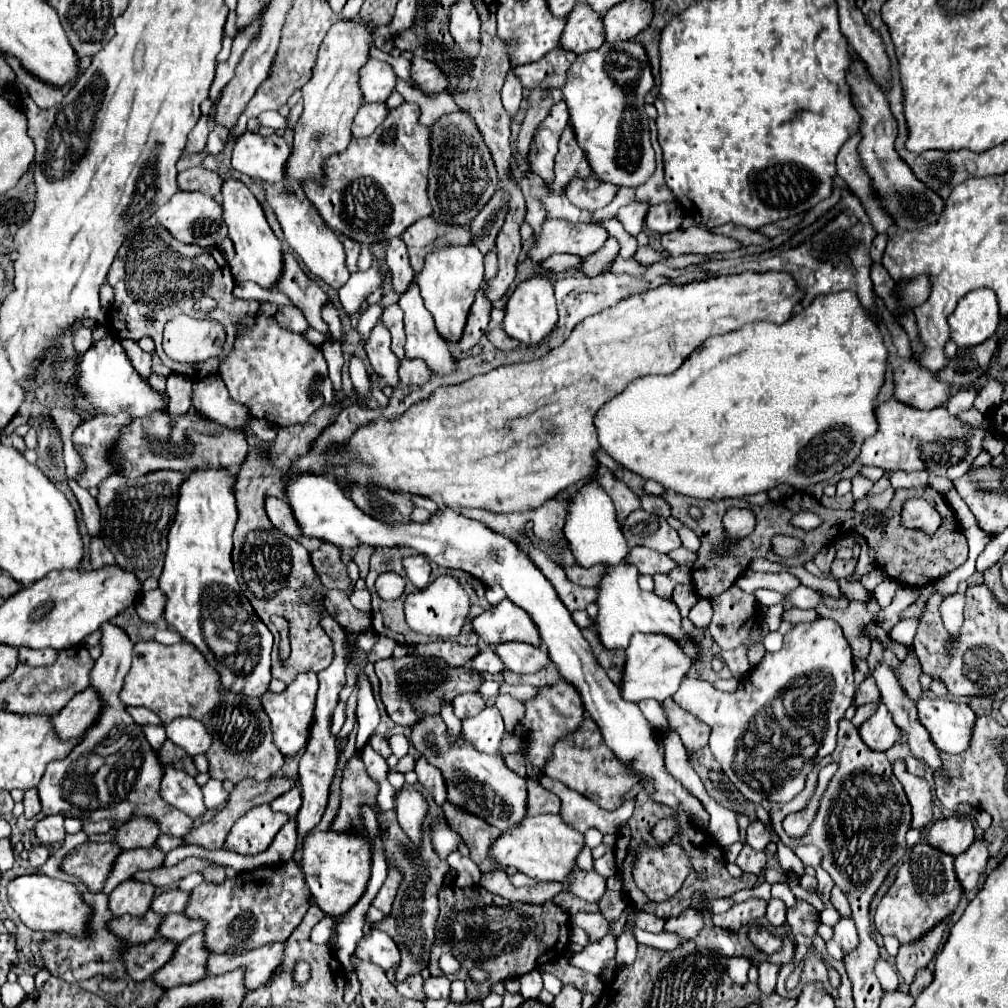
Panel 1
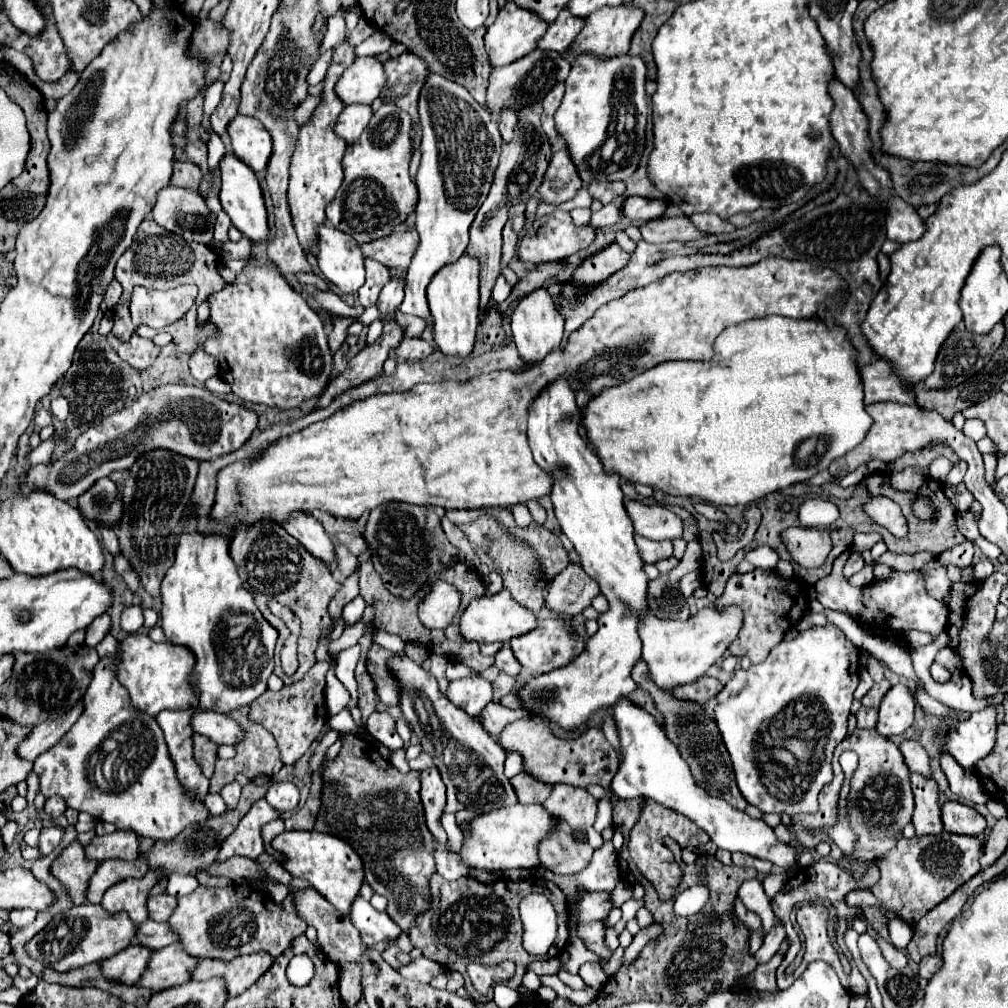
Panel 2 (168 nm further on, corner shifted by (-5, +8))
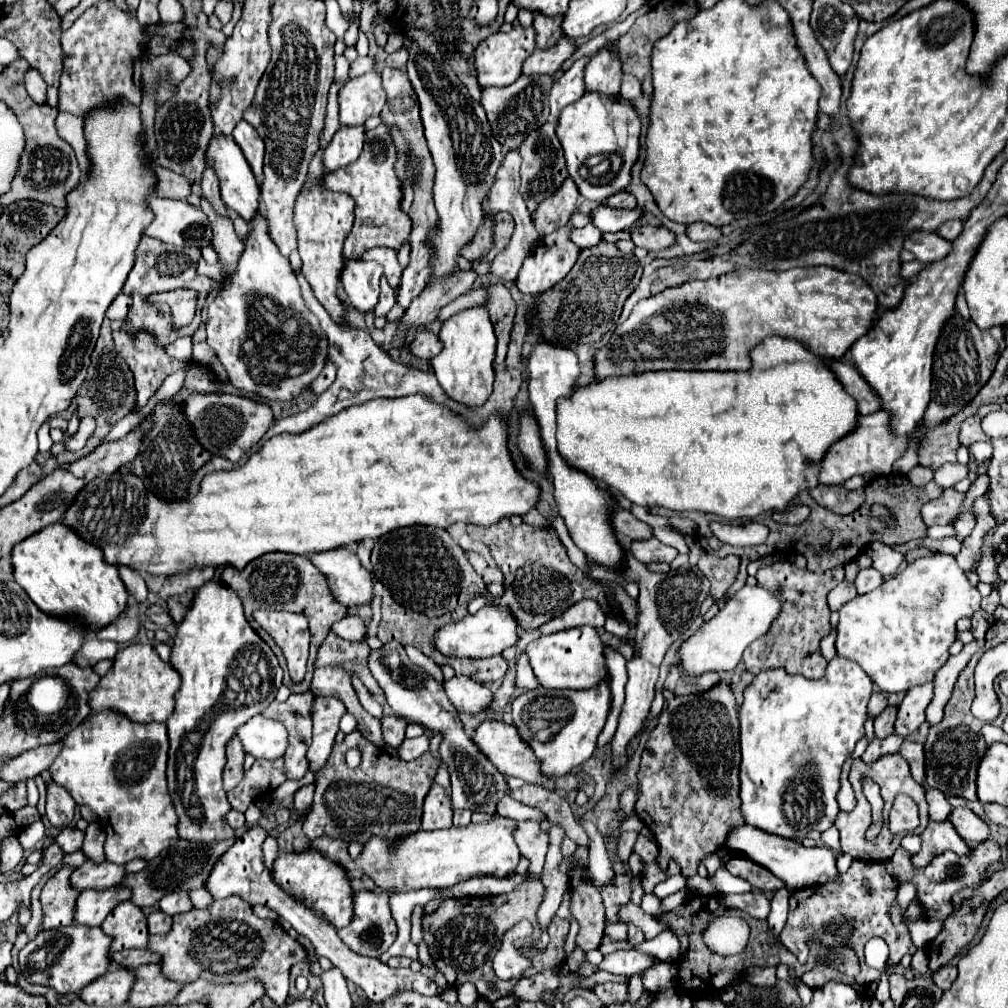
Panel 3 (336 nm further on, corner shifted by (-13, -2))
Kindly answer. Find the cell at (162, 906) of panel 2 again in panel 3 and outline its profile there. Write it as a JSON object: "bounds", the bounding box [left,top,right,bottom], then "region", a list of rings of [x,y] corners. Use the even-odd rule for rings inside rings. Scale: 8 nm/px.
{"bounds":[147,911,171,935],"region":[[[153,911],[147,915],[147,925],[151,935],[163,935],[171,931],[171,915],[165,915],[163,911]]]}

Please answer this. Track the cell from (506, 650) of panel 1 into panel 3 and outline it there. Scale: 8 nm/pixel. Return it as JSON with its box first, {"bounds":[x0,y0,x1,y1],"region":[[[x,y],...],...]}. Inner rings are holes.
{"bounds":[525,625,607,689],"region":[[[587,625],[543,635],[525,647],[525,655],[529,657],[531,669],[539,683],[549,689],[589,689],[607,675],[603,643],[597,631]]]}

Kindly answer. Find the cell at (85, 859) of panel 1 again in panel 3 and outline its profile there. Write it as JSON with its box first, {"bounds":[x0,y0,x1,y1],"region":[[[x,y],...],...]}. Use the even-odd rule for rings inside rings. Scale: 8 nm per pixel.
{"bounds":[41,865,81,929],"region":[[[63,865],[43,887],[41,903],[43,903],[43,929],[59,929],[73,923],[75,901],[81,891],[71,887],[73,865]]]}

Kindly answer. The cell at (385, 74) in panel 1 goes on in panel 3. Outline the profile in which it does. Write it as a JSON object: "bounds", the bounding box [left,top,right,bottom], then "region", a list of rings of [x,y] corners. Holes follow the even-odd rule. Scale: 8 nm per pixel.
{"bounds":[339,71,387,125],"region":[[[371,71],[349,79],[339,89],[339,121],[341,125],[361,125],[371,115],[379,115],[387,101],[381,75]]]}

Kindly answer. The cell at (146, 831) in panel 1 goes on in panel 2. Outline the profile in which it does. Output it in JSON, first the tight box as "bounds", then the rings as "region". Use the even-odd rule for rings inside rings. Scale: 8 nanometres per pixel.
{"bounds":[85,831,139,861],"region":[[[115,831],[109,835],[95,835],[91,843],[85,847],[85,857],[91,861],[105,861],[105,859],[123,859],[133,861],[139,857],[139,837],[131,831]]]}

